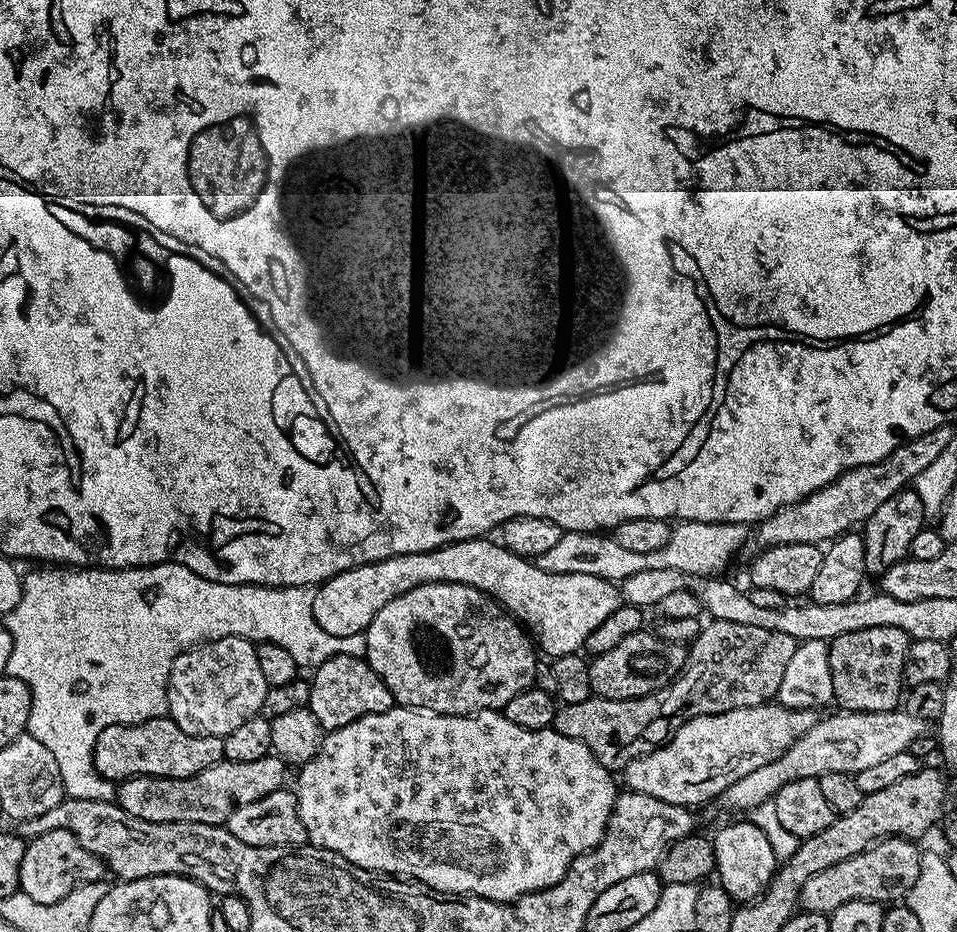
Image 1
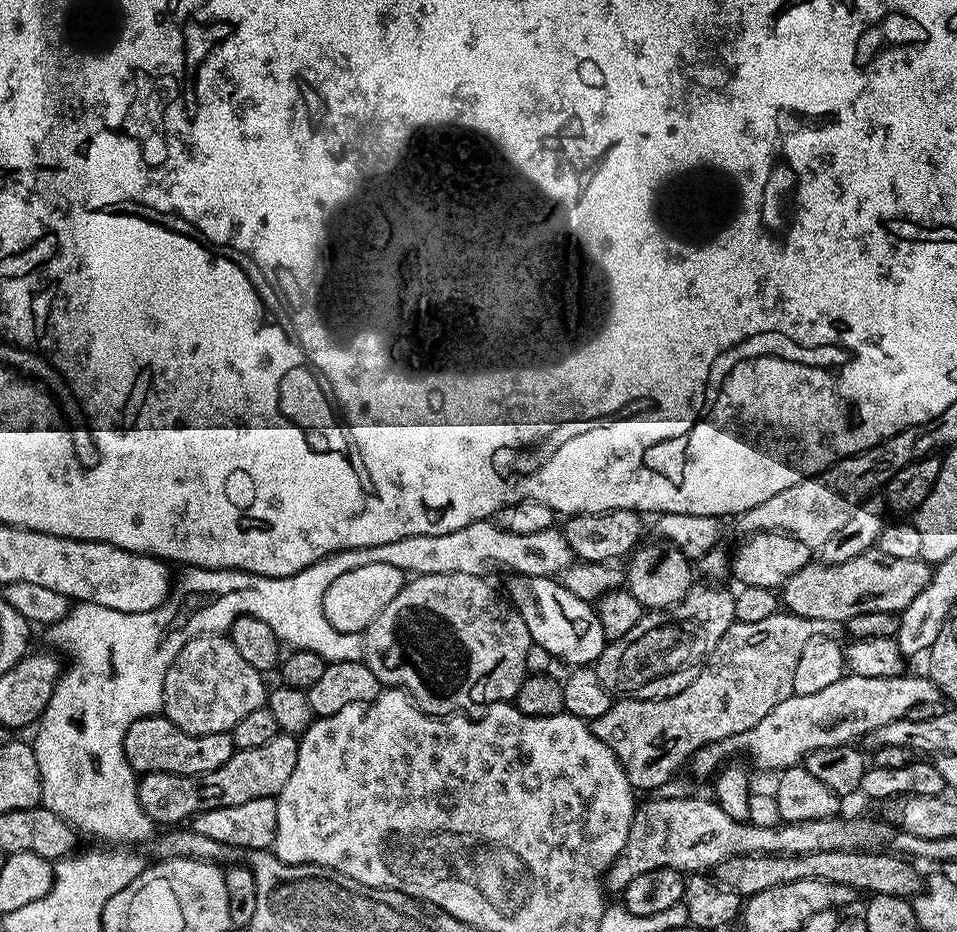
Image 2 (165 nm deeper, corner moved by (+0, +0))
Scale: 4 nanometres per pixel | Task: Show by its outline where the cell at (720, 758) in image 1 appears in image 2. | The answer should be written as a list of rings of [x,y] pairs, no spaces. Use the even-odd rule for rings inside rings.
[[[846,674],[838,682],[814,694],[794,694],[786,698],[786,702],[778,702],[778,706],[774,706],[774,710],[770,710],[758,726],[698,749],[690,761],[690,768],[700,776],[715,777],[721,765],[735,757],[732,756],[735,752],[745,752],[760,768],[794,768],[814,750],[852,744],[859,736],[860,739],[867,737],[878,726],[886,726],[886,722],[905,719],[912,707],[922,706],[922,702],[937,702],[941,696],[940,687],[924,674],[890,678],[862,678]]]

